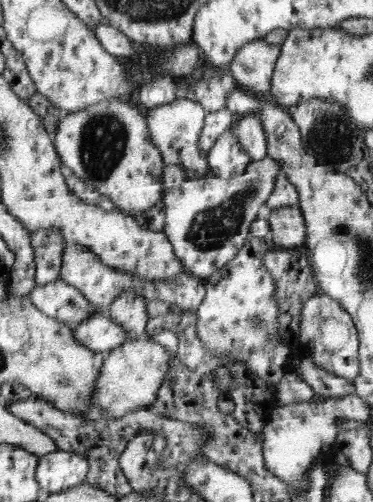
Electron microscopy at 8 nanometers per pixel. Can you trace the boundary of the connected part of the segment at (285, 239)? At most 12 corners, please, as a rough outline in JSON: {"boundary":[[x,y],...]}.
{"boundary":[[300,204],[266,212],[275,245],[287,249],[307,241]]}

